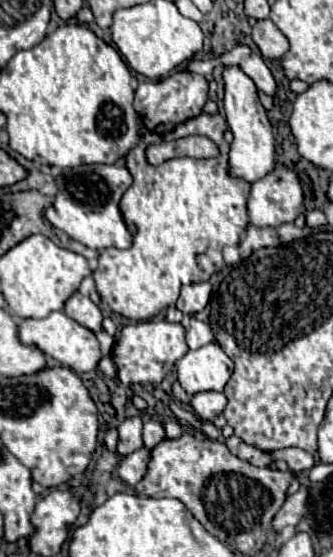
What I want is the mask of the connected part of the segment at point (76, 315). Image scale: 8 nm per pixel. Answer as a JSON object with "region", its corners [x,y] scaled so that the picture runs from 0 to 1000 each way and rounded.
{"region":[[[225,524],[201,542],[195,542],[195,564],[219,575],[231,575],[243,585],[297,596],[309,585],[309,564],[285,542],[273,542],[267,531],[249,531],[243,524]]]}

